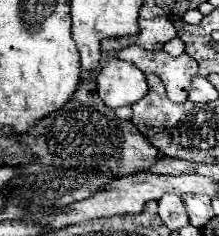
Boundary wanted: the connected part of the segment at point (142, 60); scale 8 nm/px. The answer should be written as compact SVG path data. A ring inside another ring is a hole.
M128 45L118 51L118 57L134 63L142 73L156 73L166 87L166 95L176 103L188 99L192 77L198 75L198 65L188 53L170 57L164 51L146 51L140 45Z

